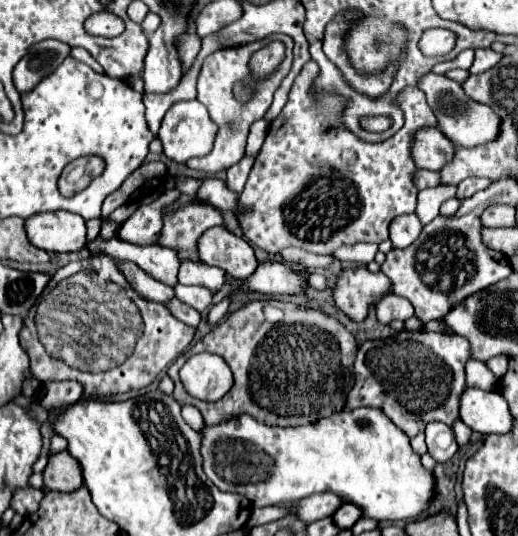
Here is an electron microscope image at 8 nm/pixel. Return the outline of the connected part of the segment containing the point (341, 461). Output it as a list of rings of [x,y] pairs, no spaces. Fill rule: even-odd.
[[[356,408],[340,410],[328,418],[320,418],[306,426],[266,426],[254,420],[250,414],[238,414],[214,426],[204,426],[200,430],[202,444],[200,454],[204,460],[206,476],[222,490],[246,496],[254,508],[264,508],[270,504],[284,504],[314,494],[330,490],[342,496],[344,502],[358,504],[368,518],[374,520],[402,520],[412,518],[428,508],[434,494],[434,476],[420,462],[420,456],[412,450],[410,438],[396,428],[380,410]]]

